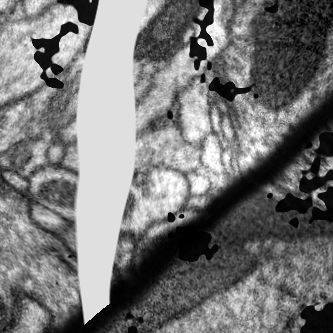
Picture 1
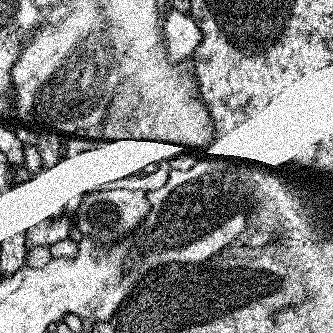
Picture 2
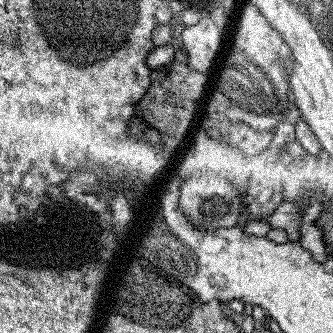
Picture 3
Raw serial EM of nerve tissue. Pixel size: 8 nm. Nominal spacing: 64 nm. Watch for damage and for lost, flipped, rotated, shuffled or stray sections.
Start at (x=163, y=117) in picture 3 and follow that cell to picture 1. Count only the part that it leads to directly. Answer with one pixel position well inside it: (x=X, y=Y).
(x=160, y=145)

